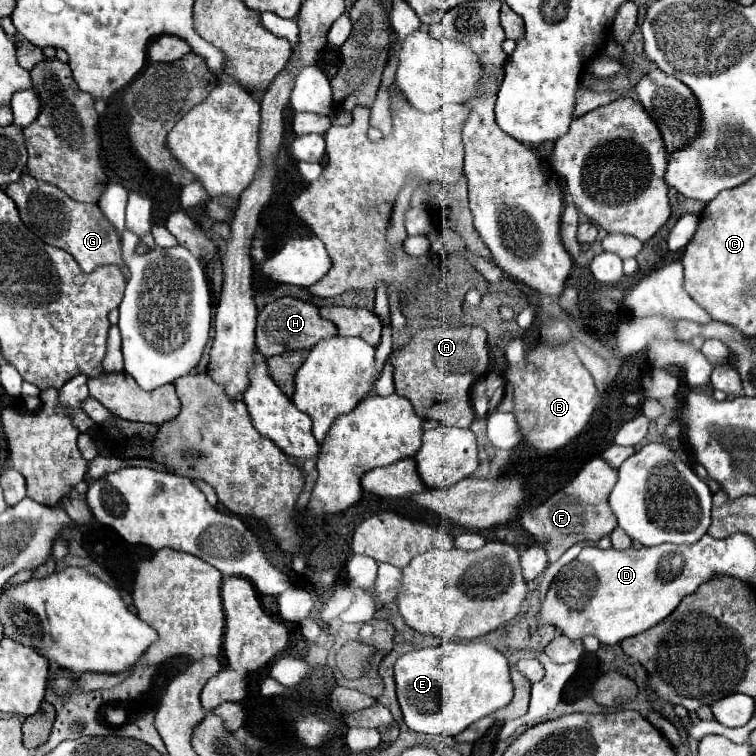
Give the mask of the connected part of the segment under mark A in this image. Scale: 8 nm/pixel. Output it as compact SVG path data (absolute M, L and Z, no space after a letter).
M468 325L420 329L392 353L390 365L394 369L396 393L412 403L416 415L442 425L468 429L476 417L470 403L470 387L488 369L486 331Z

